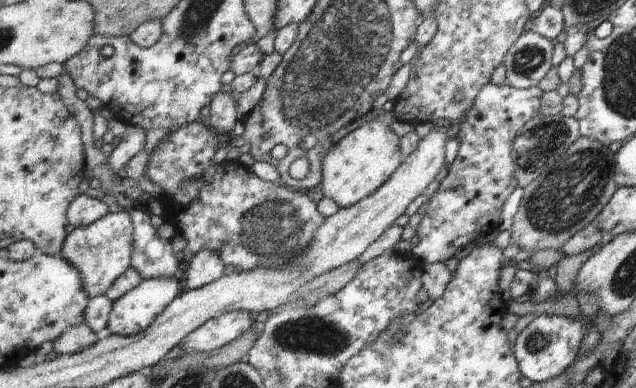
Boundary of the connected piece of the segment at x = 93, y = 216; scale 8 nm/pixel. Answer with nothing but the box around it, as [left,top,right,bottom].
[68,194,114,228]

